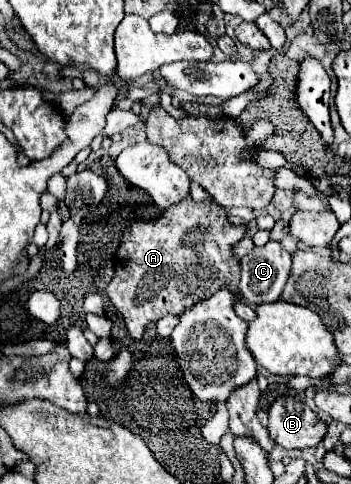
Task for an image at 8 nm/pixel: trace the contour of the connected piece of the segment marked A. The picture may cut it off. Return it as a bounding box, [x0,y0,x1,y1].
[106,197,248,341]

